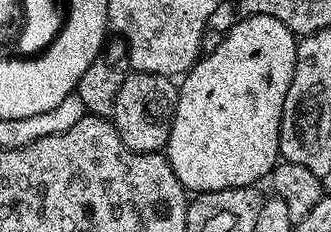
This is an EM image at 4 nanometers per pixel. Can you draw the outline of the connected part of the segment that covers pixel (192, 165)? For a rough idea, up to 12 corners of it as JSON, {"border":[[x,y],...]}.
{"border":[[239,19],[181,77],[164,155],[197,194],[280,160],[298,40]]}

